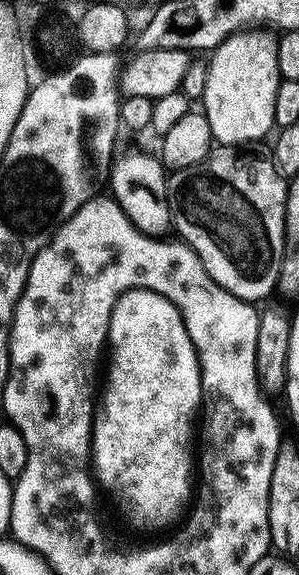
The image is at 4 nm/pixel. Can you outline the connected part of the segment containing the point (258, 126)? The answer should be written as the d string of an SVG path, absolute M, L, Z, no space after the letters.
M243 30L229 36L223 44L213 49L211 60L206 69L206 89L200 101L208 118L208 126L212 126L212 134L218 144L250 146L253 140L261 136L269 137L270 128L275 127L274 107L276 106L276 90L278 89L279 72L277 66L278 41L270 30Z

